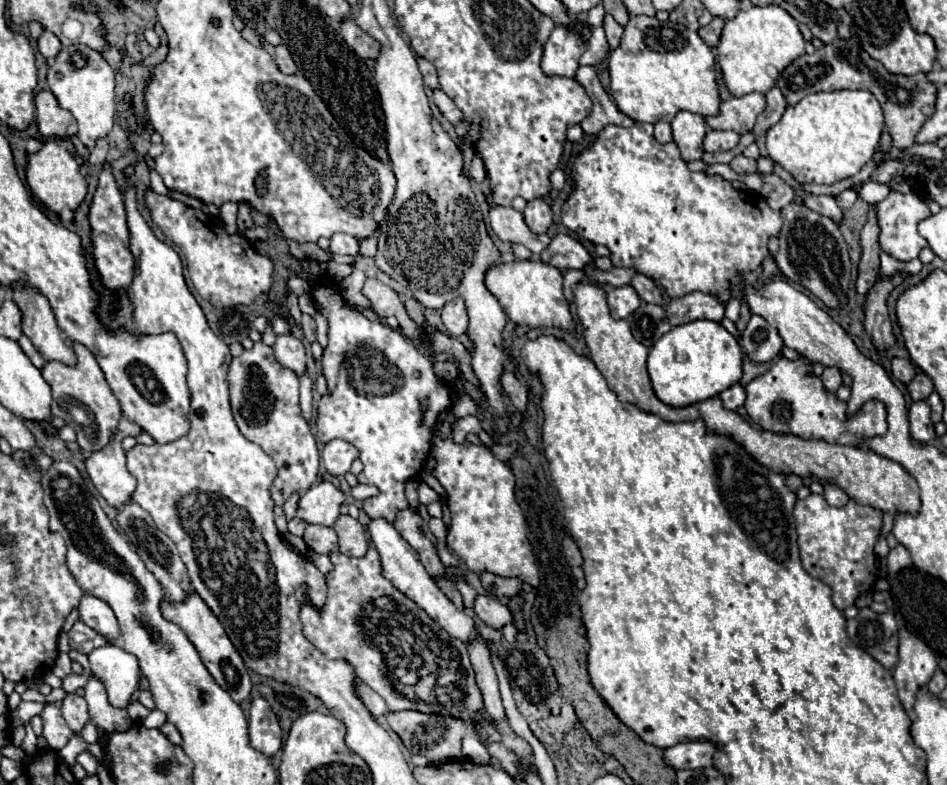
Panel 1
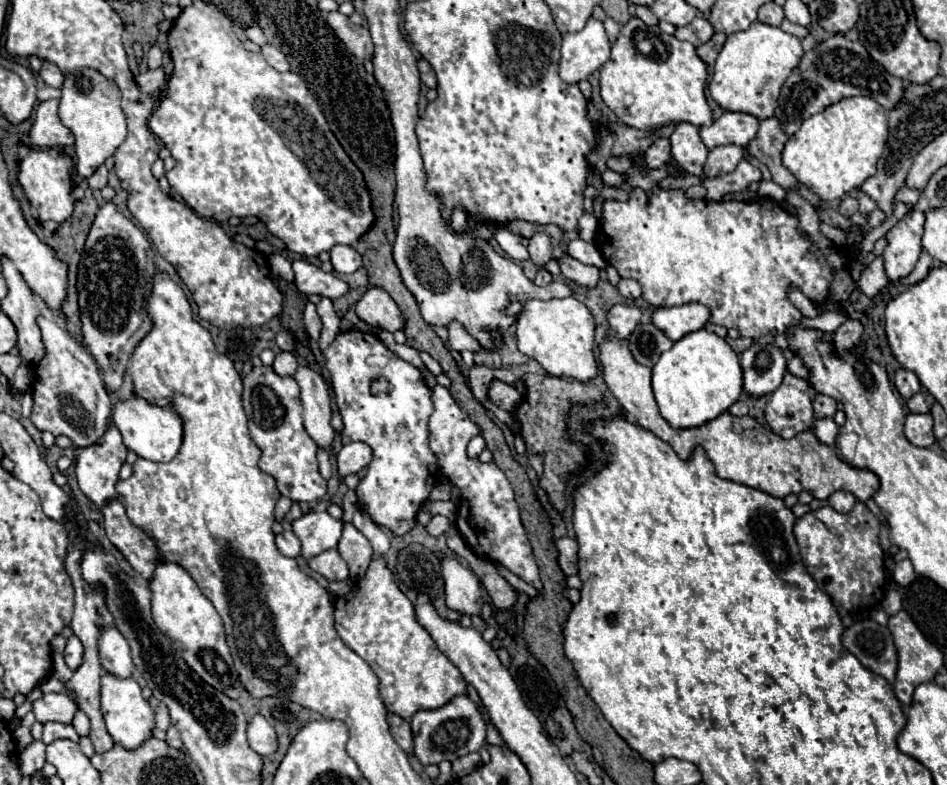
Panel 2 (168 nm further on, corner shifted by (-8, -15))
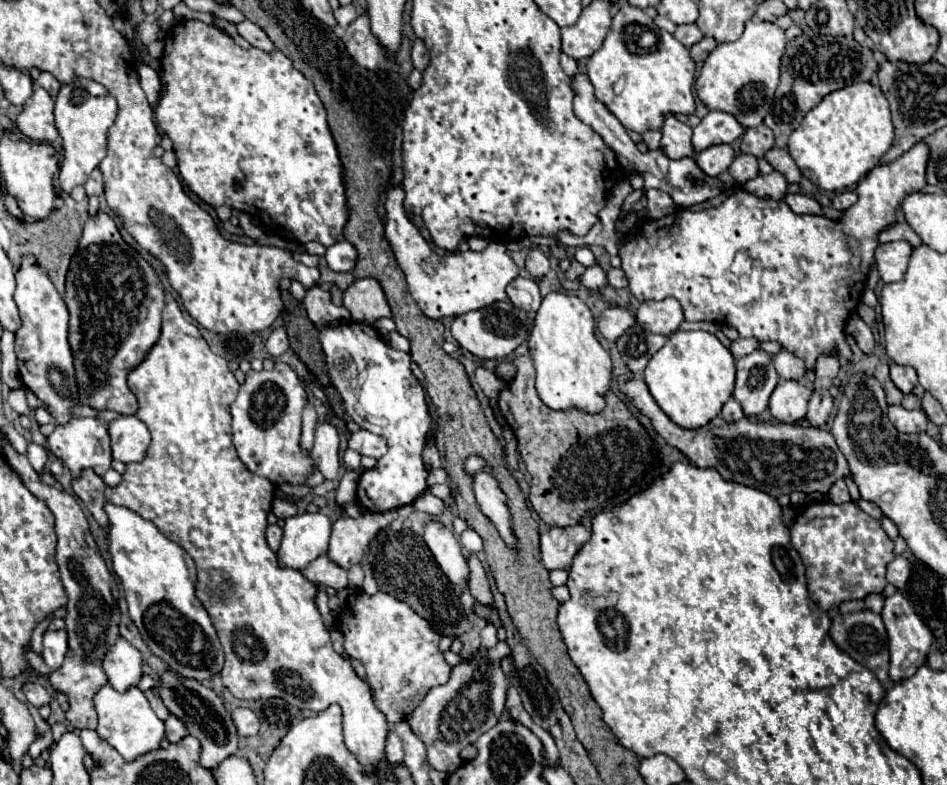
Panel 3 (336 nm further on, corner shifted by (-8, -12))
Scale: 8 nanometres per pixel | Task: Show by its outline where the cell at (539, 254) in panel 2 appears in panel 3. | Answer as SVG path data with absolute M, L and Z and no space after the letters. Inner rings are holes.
M532 248L526 256L526 270L532 274L532 278L542 280L548 270L550 270L550 262L546 258L546 254L540 248Z

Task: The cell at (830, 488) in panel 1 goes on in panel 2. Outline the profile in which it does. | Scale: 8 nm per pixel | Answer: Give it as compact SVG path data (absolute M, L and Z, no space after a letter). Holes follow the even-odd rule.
M836 491L836 493L832 493L832 495L828 497L828 503L830 503L836 511L840 511L840 513L848 513L848 511L854 507L856 497L854 497L852 493L848 493L848 491Z

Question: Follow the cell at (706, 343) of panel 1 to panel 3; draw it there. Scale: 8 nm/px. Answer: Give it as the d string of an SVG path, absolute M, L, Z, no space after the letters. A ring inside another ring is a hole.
M674 332L668 342L650 358L644 382L670 420L682 428L700 428L720 414L734 388L734 358L730 350L710 332Z

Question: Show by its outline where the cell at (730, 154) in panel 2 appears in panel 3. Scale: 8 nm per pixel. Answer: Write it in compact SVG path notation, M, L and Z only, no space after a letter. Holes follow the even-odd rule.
M728 144L720 146L710 146L696 154L696 164L708 174L708 176L718 176L722 174L734 160L734 150Z

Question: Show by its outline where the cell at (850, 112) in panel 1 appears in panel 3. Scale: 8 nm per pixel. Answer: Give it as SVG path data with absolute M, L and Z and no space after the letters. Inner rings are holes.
M870 82L848 84L830 92L816 104L790 134L788 152L800 172L824 190L844 190L862 180L894 142L890 104L878 86Z

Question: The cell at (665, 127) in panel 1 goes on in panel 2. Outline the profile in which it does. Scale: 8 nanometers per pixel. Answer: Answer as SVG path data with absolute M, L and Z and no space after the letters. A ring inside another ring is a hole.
M660 137L660 139L656 139L656 143L652 143L652 147L648 149L646 163L648 163L648 167L660 167L660 165L664 165L670 157L672 157L672 155L670 155L670 139Z

